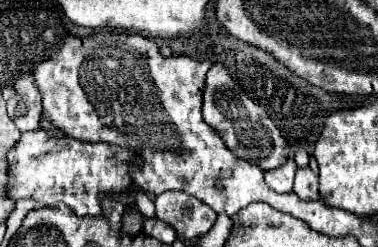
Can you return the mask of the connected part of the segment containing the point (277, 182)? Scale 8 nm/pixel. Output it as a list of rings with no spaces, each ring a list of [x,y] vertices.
[[[290,158],[280,168],[264,172],[264,180],[276,192],[290,192],[294,186],[294,174],[296,174],[296,162]]]

